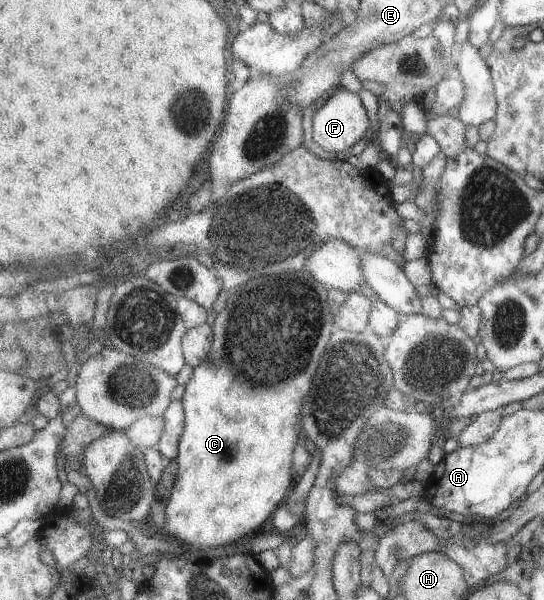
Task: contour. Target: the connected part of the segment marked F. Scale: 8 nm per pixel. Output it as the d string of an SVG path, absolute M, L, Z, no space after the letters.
M338 89L328 97L324 104L308 116L311 121L311 137L314 145L326 151L347 150L358 139L367 134L371 120L358 96L351 91Z

